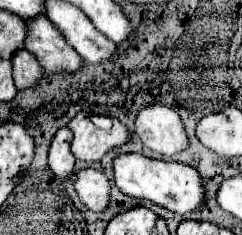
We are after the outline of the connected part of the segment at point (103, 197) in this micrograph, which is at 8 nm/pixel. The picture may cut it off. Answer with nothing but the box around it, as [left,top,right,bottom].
[74,170,110,212]

